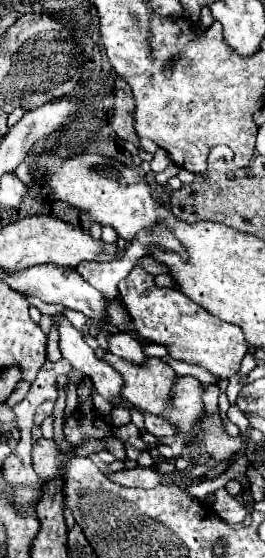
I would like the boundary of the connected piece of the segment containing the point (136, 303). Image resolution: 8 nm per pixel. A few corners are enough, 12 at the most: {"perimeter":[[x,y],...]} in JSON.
{"perimeter":[[140,266],[118,284],[136,330],[220,378],[248,342]]}

